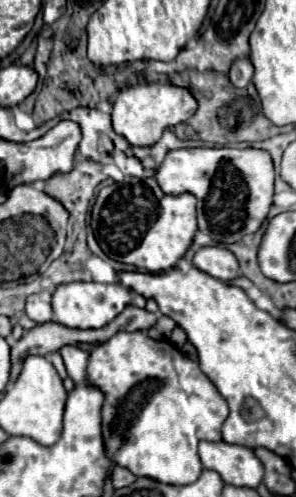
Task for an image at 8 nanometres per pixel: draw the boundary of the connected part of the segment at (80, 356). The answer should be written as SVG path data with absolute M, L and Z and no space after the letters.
M65 346L61 348L61 358L65 362L67 374L73 378L75 384L81 384L85 380L85 364L87 364L87 350L81 350L77 346Z

